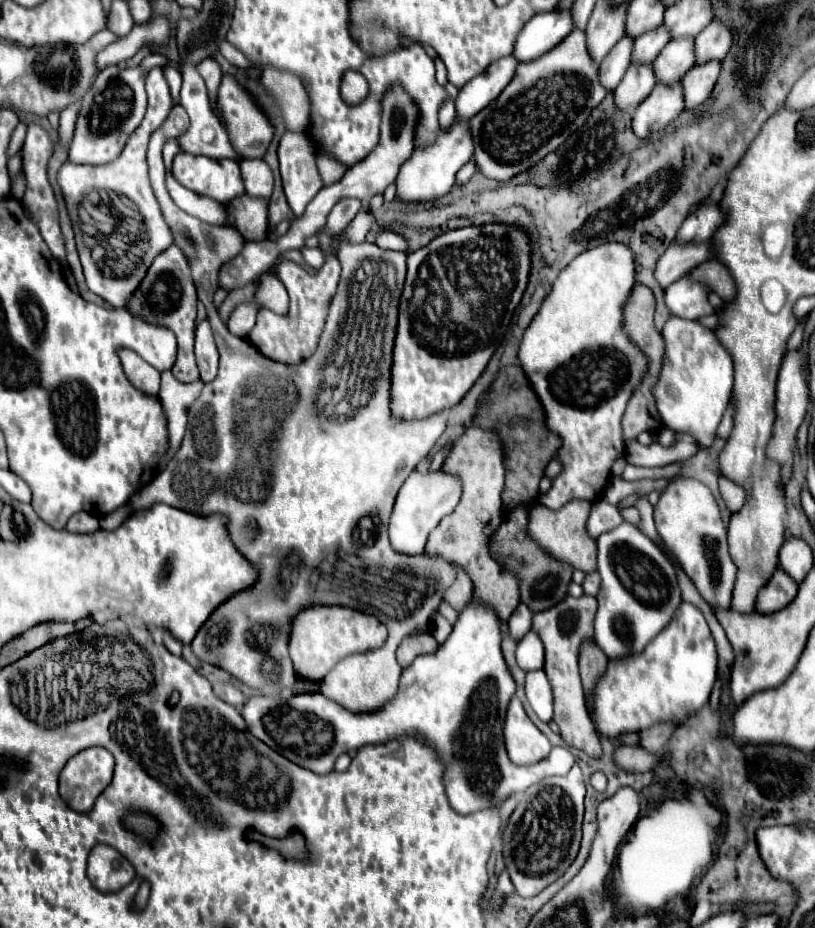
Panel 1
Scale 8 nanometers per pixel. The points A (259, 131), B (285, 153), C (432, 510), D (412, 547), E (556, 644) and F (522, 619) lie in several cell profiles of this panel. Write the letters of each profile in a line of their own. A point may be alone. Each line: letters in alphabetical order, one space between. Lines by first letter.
A
B
C D
E
F

